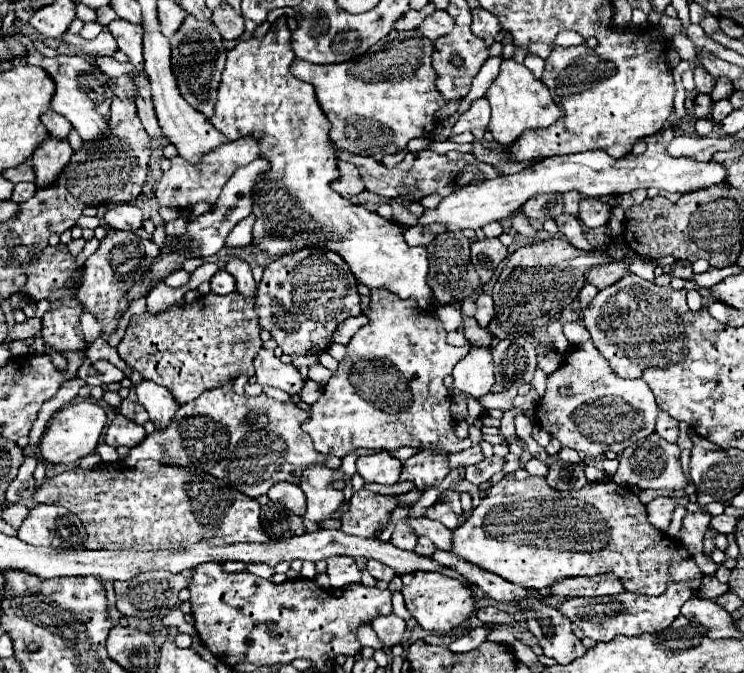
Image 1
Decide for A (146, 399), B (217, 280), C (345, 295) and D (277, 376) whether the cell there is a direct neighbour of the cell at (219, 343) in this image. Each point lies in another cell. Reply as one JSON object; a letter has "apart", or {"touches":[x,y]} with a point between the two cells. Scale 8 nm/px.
{"A":{"touches":[163,386]},"B":{"touches":[221,294]},"C":{"touches":[256,314]},"D":{"touches":[254,358]}}

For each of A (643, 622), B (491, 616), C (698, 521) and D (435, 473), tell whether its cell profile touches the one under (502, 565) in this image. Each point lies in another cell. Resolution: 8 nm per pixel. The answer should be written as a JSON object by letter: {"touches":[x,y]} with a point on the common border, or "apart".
{"A":{"touches":[664,591]},"B":"apart","C":{"touches":[691,556]},"D":"apart"}

